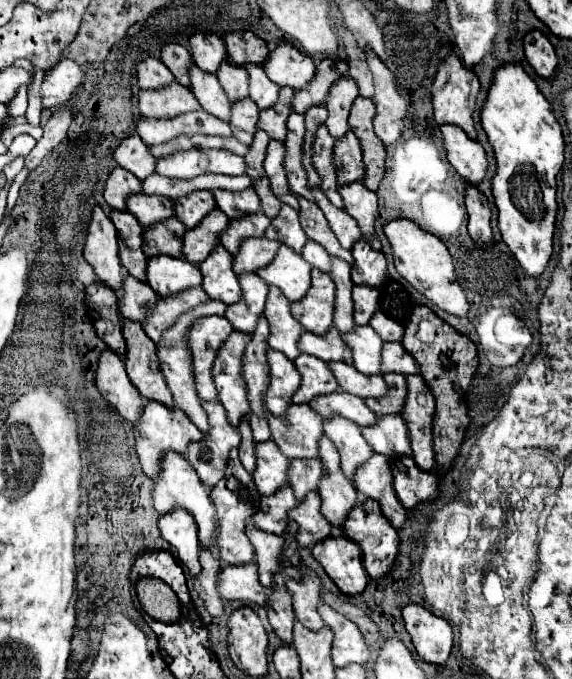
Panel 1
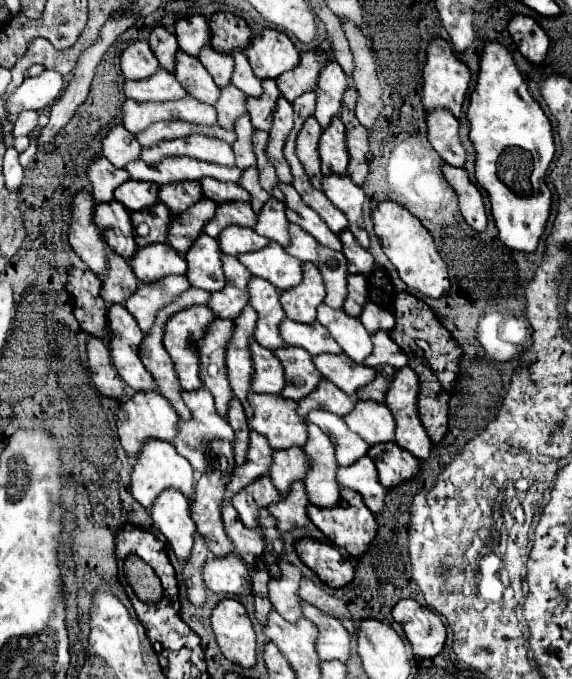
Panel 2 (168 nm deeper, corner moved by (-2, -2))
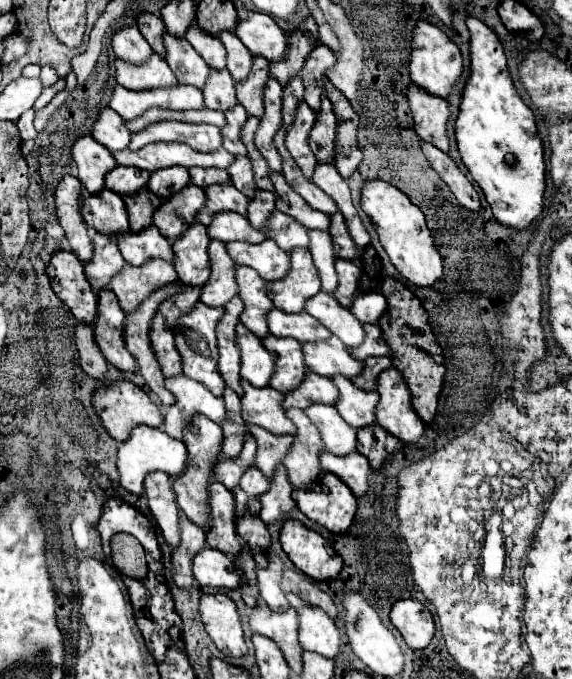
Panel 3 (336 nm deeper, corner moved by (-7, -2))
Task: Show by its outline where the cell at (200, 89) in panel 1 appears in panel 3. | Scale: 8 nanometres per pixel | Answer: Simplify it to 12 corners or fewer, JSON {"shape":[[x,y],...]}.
{"shape":[[164,35],[178,81],[202,89],[210,67],[186,39]]}

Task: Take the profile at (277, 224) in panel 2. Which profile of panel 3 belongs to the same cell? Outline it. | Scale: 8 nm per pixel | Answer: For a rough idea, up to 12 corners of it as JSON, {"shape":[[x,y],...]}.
{"shape":[[260,191],[248,205],[248,221],[266,233],[276,195]]}

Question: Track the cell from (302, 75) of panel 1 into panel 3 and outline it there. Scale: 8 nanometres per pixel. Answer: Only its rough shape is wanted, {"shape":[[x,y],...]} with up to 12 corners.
{"shape":[[250,13],[236,35],[270,63],[286,57],[288,39],[276,21]]}

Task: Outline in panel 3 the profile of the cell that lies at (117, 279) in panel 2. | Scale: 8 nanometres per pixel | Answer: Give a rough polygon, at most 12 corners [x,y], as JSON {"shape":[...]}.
{"shape":[[106,235],[92,237],[86,277],[94,291],[110,289],[126,261]]}

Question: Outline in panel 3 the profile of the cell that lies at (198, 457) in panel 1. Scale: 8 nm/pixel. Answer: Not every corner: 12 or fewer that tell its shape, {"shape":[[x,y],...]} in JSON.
{"shape":[[184,375],[166,379],[176,397],[164,431],[182,439],[194,415],[226,421],[224,399]]}

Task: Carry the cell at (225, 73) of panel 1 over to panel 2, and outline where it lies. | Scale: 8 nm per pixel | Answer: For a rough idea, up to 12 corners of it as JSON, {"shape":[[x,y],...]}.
{"shape":[[213,47],[197,57],[217,87],[231,83],[233,57]]}

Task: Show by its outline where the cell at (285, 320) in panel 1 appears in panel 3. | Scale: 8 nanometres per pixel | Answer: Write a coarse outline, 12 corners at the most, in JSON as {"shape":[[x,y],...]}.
{"shape":[[236,267],[244,311],[240,321],[260,339],[270,337],[274,309],[266,281]]}

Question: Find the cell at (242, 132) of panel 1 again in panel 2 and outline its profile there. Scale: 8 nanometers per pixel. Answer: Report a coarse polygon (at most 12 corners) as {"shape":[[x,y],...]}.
{"shape":[[233,85],[221,87],[215,103],[217,123],[233,129],[245,111],[247,95]]}

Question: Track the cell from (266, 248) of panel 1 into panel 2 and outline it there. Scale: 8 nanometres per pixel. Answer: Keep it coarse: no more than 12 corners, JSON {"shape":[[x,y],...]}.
{"shape":[[225,227],[219,241],[227,255],[257,251],[269,243],[253,229]]}

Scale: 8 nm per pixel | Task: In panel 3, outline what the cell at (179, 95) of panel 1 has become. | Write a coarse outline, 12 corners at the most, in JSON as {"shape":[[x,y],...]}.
{"shape":[[160,55],[144,65],[116,61],[116,81],[130,91],[174,87]]}

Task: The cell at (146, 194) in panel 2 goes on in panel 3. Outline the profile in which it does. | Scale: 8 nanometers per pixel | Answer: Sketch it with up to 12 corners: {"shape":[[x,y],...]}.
{"shape":[[120,165],[106,187],[122,197],[144,189],[148,171]]}

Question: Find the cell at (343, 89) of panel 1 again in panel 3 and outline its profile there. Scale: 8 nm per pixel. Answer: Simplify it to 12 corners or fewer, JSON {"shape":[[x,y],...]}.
{"shape":[[316,45],[302,69],[304,101],[318,113],[324,75],[336,65],[326,45]]}

